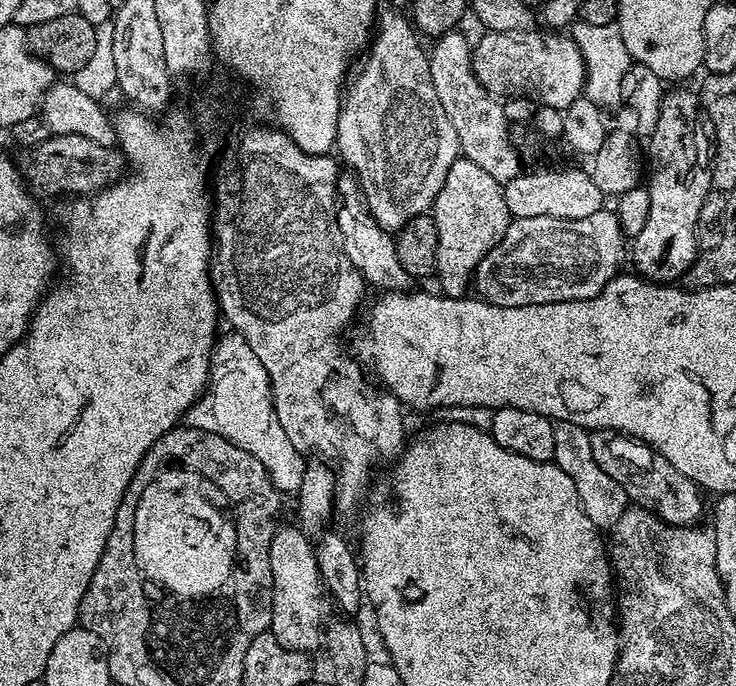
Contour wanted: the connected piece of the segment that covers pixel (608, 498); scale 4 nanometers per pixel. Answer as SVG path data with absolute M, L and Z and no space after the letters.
M561 420L553 423L554 430L554 462L574 481L574 486L578 490L578 498L586 510L586 518L594 522L594 526L601 530L610 530L622 518L622 514L630 506L630 501L626 490L594 462L594 454L590 451L590 432L582 426L574 426L574 422L562 422Z

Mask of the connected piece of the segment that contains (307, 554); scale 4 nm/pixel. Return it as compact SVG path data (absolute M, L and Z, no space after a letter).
M299 526L277 527L269 546L269 574L272 576L272 626L271 634L291 652L312 654L322 644L324 598L326 589L321 583L316 550L309 533Z

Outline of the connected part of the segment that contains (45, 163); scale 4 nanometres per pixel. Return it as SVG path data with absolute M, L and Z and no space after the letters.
M50 134L45 140L38 142L38 146L20 148L18 154L20 157L17 155L14 160L16 169L20 171L28 191L40 198L62 198L66 195L72 198L88 198L116 183L126 172L126 161L115 147L103 148L98 146L98 142L90 142L90 138L82 138L82 134Z

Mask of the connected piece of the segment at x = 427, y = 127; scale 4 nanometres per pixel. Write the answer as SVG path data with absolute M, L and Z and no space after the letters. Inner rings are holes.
M381 7L374 35L363 57L364 65L356 81L354 76L347 85L338 114L335 151L346 168L348 163L347 171L359 184L363 202L374 222L391 234L431 209L438 198L438 190L442 190L442 182L446 182L446 174L450 174L450 166L454 166L461 155L458 134L454 134L454 125L446 118L446 110L442 110L442 102L438 102L438 93L430 78L429 53L420 43L421 37L407 15Z

